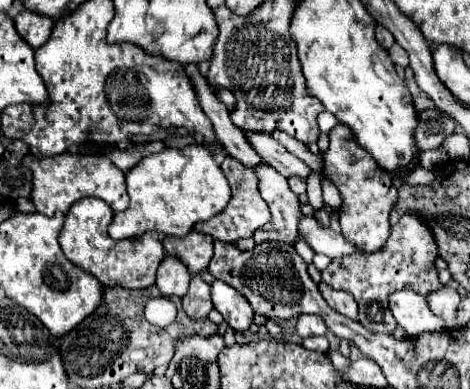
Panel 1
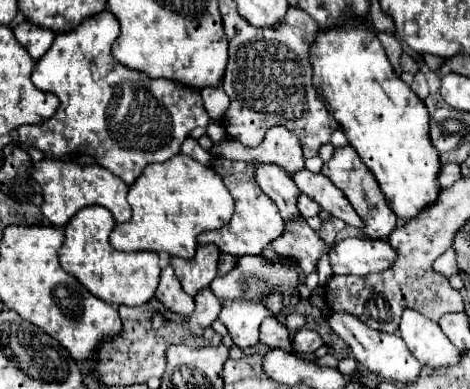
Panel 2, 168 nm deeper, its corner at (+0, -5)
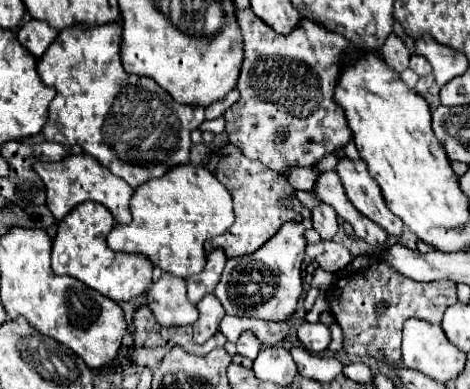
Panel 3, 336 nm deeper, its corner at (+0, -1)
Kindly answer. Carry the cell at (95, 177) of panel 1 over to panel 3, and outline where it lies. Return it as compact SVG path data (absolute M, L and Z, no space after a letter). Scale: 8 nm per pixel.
M79 153L79 155L69 155L57 163L35 163L33 169L45 183L47 207L55 215L55 219L61 221L79 203L95 201L105 205L113 213L113 219L117 223L131 223L129 199L133 195L133 189L121 177L113 175L107 167L101 167L101 163L97 163L97 159L93 159L91 155Z

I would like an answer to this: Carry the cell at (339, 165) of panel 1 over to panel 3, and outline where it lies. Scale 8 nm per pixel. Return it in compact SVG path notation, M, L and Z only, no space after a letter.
M341 157L335 171L341 177L345 193L349 201L355 205L355 209L371 221L375 221L377 225L381 225L389 235L399 237L403 221L387 209L381 189L377 181L369 175L365 161Z

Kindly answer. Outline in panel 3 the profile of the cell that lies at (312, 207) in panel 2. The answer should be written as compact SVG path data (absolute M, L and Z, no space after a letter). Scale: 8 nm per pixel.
M321 203L317 207L311 209L311 221L313 221L313 229L319 231L321 239L333 239L337 233L337 213L333 211L333 207Z

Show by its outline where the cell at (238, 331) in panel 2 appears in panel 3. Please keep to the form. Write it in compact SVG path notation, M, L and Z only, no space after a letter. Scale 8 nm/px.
M251 331L241 333L241 337L237 341L237 353L245 355L249 359L257 357L257 353L259 353L259 341L257 341L257 337Z

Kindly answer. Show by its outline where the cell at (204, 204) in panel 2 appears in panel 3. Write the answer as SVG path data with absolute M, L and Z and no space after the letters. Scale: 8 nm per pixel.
M187 163L137 187L131 197L131 215L133 221L129 225L111 229L107 245L113 251L143 253L161 271L189 277L205 267L205 239L221 235L233 225L233 201L211 171Z

